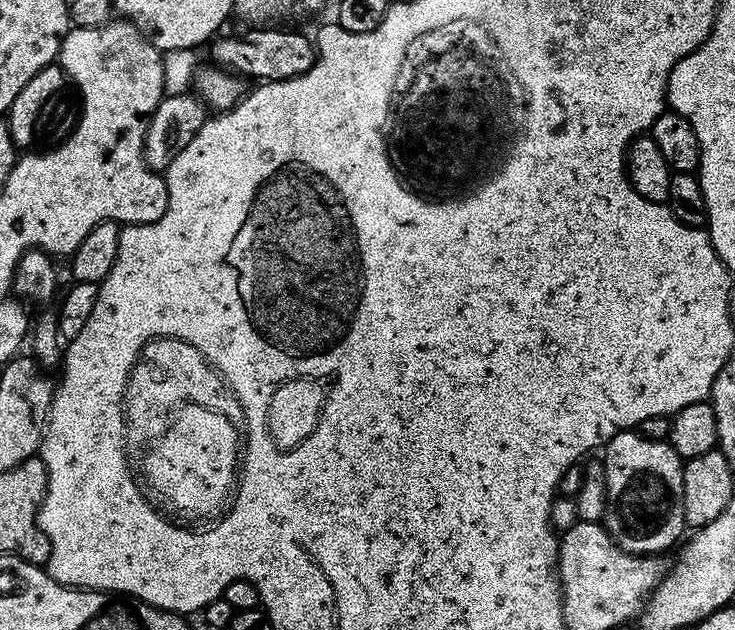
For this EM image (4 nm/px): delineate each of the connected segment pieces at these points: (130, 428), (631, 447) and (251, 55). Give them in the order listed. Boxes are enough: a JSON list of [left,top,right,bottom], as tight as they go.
[[124,338,242,442],[602,430,686,556],[210,26,318,82]]

